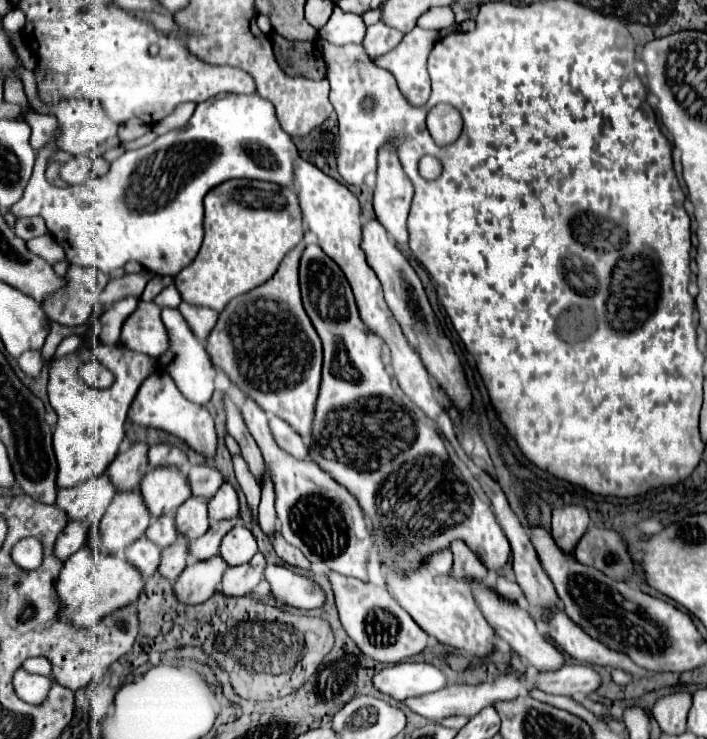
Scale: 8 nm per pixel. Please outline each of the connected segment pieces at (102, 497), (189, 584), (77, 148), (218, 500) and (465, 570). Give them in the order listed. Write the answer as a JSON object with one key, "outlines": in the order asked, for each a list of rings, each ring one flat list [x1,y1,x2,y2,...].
{"outlines":[[[104,472,102,476,88,478,86,482,74,486,74,488,60,488,56,506,62,508,72,520,89,519,92,512,99,512,99,516,105,512,106,507,112,502,112,496,116,494,116,488]],[[212,556,198,564,186,566,186,570,180,574,180,580,174,584,176,598,182,604,206,602,218,590,226,568,228,564,220,556]],[[86,98,64,100,56,106,58,122,62,124,62,134,58,148,70,154,84,154,92,150,98,142,116,136,116,122,112,122,102,106,92,106]],[[224,482,216,496,210,500,210,520,224,520,238,514,238,494,232,484]],[[462,540,452,542,452,554,454,554,454,564,456,564,456,576,476,576,478,580,486,580,488,568,480,562,480,558,466,546]]]}

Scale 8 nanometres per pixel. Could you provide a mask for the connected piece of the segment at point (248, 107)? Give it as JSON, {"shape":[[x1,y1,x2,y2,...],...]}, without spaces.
{"shape":[[222,93,212,100,200,102,190,118,190,142,180,150,166,148,164,144,146,146,142,150,128,150,116,158,110,172,104,178,88,180,82,186,56,188,46,182,44,166,48,166,48,144,36,152,34,172,26,184,22,198,10,208,14,216,42,216,54,240,64,248,70,264,94,266,106,276,122,268,126,262,134,260,154,274,176,276,184,266,188,266,204,238,204,208,202,200,208,190,226,182,230,178,258,178,276,184,292,186,294,162,298,158,296,146,290,136,280,128,274,104,252,94]]}

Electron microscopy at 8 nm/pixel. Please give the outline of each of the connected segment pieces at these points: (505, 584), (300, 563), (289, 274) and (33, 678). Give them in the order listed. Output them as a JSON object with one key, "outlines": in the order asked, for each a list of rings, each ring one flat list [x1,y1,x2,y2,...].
{"outlines":[[[500,576,500,578,496,580,494,588,496,588,496,590,502,594,502,596,506,596,506,598,512,598,512,600,518,600,518,598,522,596,522,592,520,592,520,586,518,586,516,582,510,582,510,580,506,580,504,576]],[[276,530,276,532,272,534,272,546,274,546,276,554,278,554,284,562,288,562,290,566,298,566,298,568,306,568,306,570,310,568,310,562,306,560,306,556,304,556,298,548,290,546,290,544,284,540,284,536,282,536,280,530]],[[304,242,300,248,288,252,284,264,280,264,268,284,244,296,236,296,236,300,220,312,206,348,212,348,210,358,214,366,220,366,264,412,286,420,302,438,310,438,320,390,322,344,300,300,298,260,302,250]],[[18,670,14,674,14,690,22,692,22,700,28,704,44,704,48,700,50,686,52,682,48,676,30,674,26,670]]]}

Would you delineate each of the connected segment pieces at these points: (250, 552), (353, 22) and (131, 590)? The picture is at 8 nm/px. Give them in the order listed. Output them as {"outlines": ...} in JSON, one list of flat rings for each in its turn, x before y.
{"outlines":[[[236,524,222,540,220,546,220,556,230,564,230,566,238,566,238,564,246,564,254,554,258,552,256,548,256,538,252,536,252,532,248,528,244,528,242,524]],[[338,6,324,28,320,28,320,38,328,40,330,44,344,46,344,44,360,44,366,34,366,25,360,15,343,12]],[[84,546,64,562,56,586,58,600,64,606,64,616,78,626,96,626,108,612,136,602,144,588,144,578,140,570,132,566,126,558,118,554,108,556]]]}

